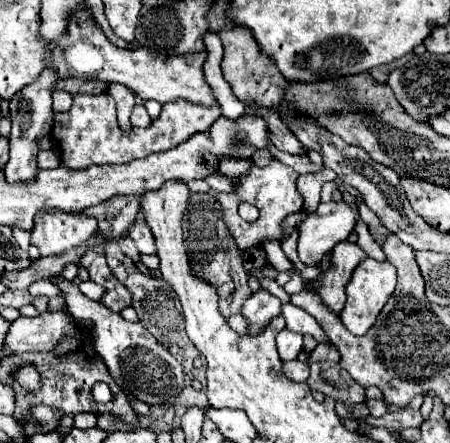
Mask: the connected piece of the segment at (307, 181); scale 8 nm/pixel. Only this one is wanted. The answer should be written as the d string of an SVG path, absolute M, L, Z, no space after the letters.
M324 167L318 173L303 174L298 177L296 181L297 189L304 199L303 210L306 213L312 213L317 209L324 183L334 181L336 178L337 174L328 167Z

